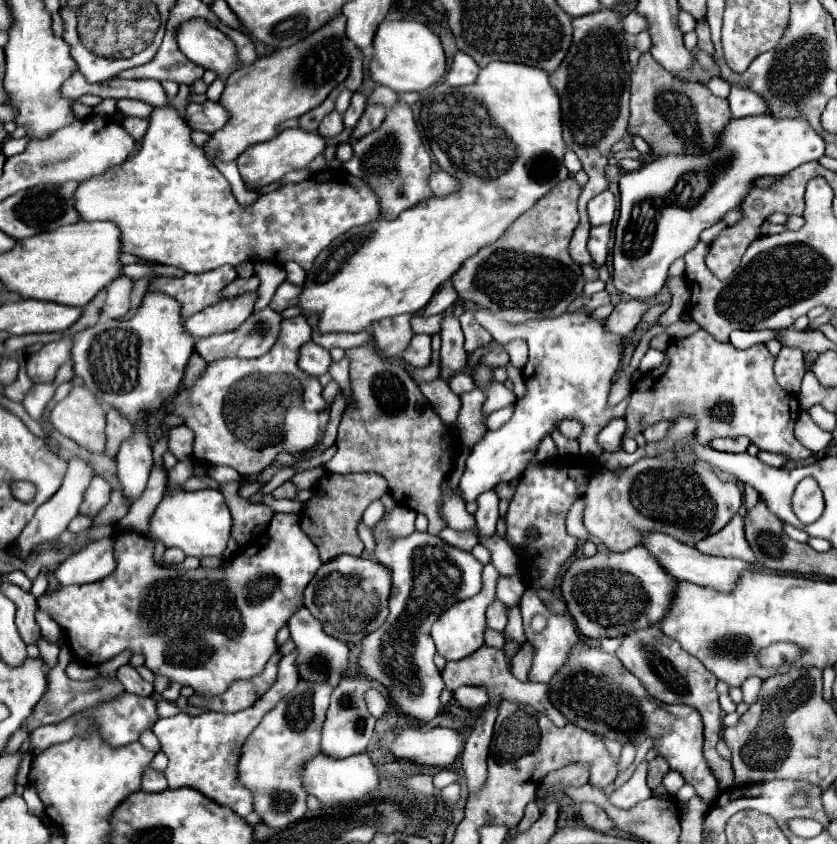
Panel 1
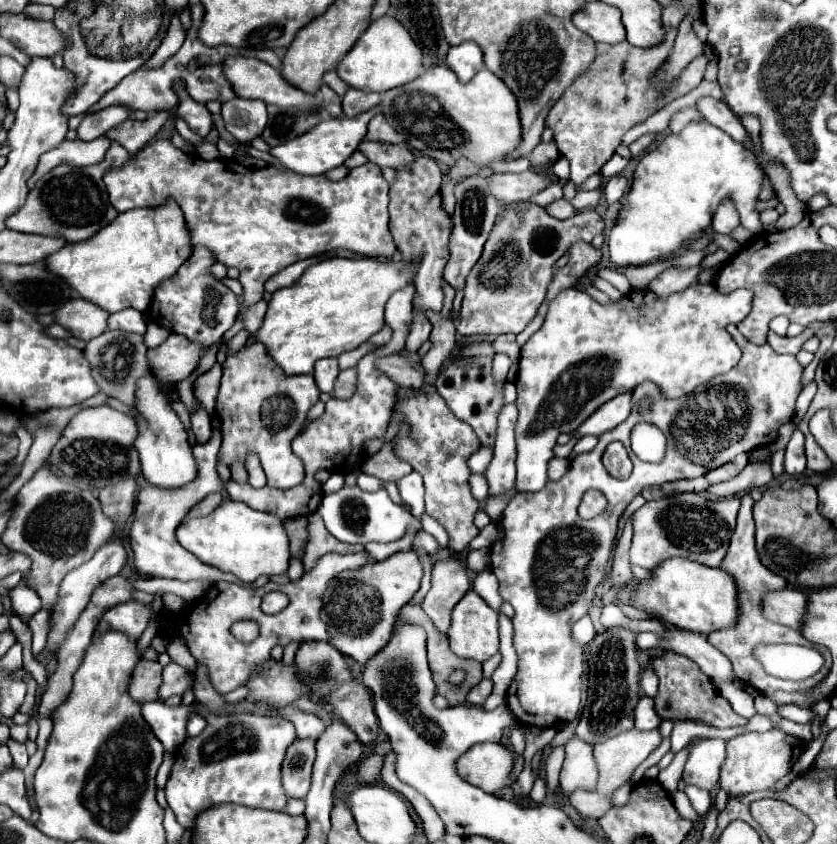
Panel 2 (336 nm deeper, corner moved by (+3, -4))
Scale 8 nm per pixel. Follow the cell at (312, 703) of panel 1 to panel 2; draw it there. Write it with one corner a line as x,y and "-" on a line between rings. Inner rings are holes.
297,739
283,761
283,787
289,797
303,799
311,785
311,769
315,761
315,741

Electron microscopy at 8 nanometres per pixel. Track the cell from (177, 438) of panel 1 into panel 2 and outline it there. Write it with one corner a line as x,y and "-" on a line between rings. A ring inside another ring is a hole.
201,407
195,413
191,413
191,427
193,433
197,437
197,443
205,443
211,437
211,423
209,423
209,415
207,411

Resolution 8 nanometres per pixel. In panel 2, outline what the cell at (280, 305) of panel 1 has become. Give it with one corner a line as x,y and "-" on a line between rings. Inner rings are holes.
257,301
257,303
251,305
249,309
245,309
245,311
241,313
243,329
253,335
253,333
261,327
261,321
263,321
263,317
265,317
265,311
267,311
267,303
265,303
265,301

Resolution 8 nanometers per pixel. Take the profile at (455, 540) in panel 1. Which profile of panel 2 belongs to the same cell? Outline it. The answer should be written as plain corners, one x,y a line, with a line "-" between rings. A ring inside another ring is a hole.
457,559
435,563
431,575
431,589
423,599
421,607
441,633
447,633
451,623
451,611
467,591
469,591
467,569

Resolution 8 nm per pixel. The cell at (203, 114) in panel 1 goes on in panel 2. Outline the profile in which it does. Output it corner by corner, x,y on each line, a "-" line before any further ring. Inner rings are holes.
235,97
223,105
223,121
239,143
253,141
267,125
267,105
263,101

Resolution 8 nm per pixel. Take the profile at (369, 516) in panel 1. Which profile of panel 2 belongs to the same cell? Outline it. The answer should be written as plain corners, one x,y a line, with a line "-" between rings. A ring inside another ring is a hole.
359,473
359,477
357,477
357,485
363,489
363,491
379,491
383,485
381,485
381,481
377,479
377,477
373,477
373,475
367,475
367,473

